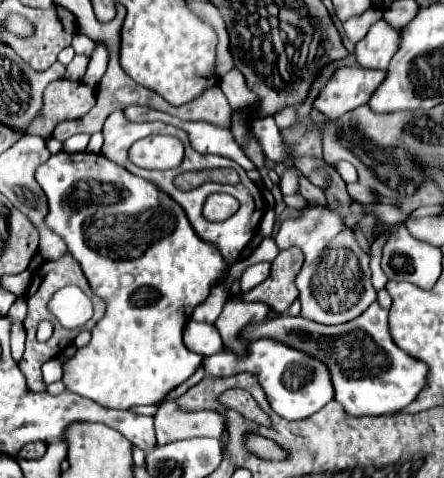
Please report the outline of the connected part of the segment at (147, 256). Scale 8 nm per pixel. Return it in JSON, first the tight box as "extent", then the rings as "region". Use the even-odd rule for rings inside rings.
{"extent":[19,152,227,410],"region":[[[57,152],[37,168],[35,180],[43,188],[49,204],[45,224],[49,226],[49,230],[53,230],[57,236],[65,240],[71,254],[65,256],[63,260],[45,262],[41,268],[37,268],[31,278],[31,286],[27,290],[29,314],[23,322],[27,330],[27,342],[25,342],[25,354],[19,362],[19,368],[25,374],[28,388],[33,392],[45,390],[45,384],[41,380],[41,364],[55,358],[69,344],[73,344],[73,338],[79,332],[79,330],[65,330],[45,310],[47,300],[53,296],[55,290],[67,284],[77,284],[93,300],[93,308],[95,308],[93,318],[83,328],[85,330],[91,330],[93,326],[95,328],[91,330],[93,334],[91,342],[85,348],[79,348],[65,368],[63,382],[67,390],[81,394],[85,398],[91,398],[101,406],[117,408],[117,410],[127,410],[137,404],[157,404],[159,400],[163,400],[163,396],[169,390],[185,382],[199,368],[203,360],[203,356],[191,352],[183,344],[183,328],[189,322],[193,310],[211,294],[211,288],[219,284],[221,276],[225,276],[227,260],[223,258],[223,254],[215,244],[197,236],[183,208],[177,202],[173,202],[167,194],[157,190],[151,182],[131,176],[127,170],[119,168],[117,164],[111,164],[103,154]],[[101,298],[107,304],[107,312],[103,306],[97,304],[97,302],[103,302]],[[41,320],[53,322],[53,336],[47,342],[37,342],[35,338],[37,324]]]}

